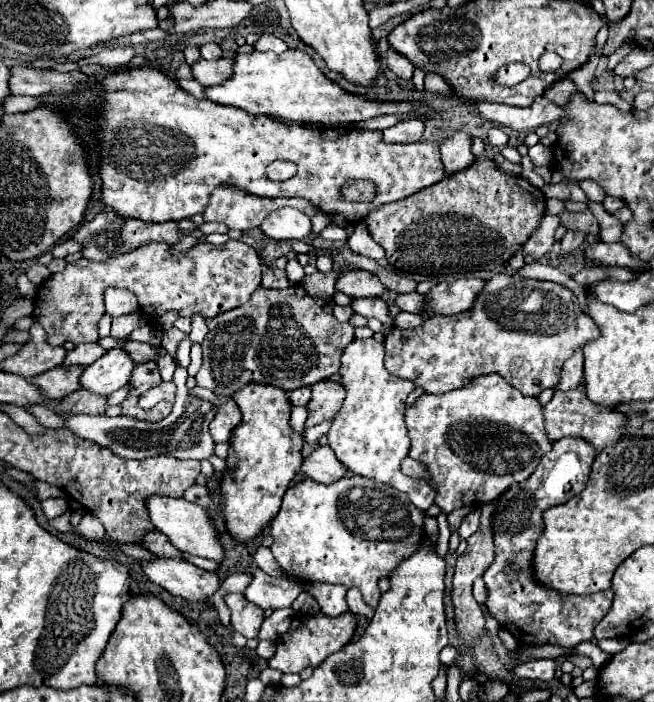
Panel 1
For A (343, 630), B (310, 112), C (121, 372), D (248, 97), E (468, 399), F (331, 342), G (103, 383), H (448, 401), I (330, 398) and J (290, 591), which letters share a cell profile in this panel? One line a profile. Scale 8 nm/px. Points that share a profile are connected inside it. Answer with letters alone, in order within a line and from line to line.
A
B D
C G
E H
F
I
J

